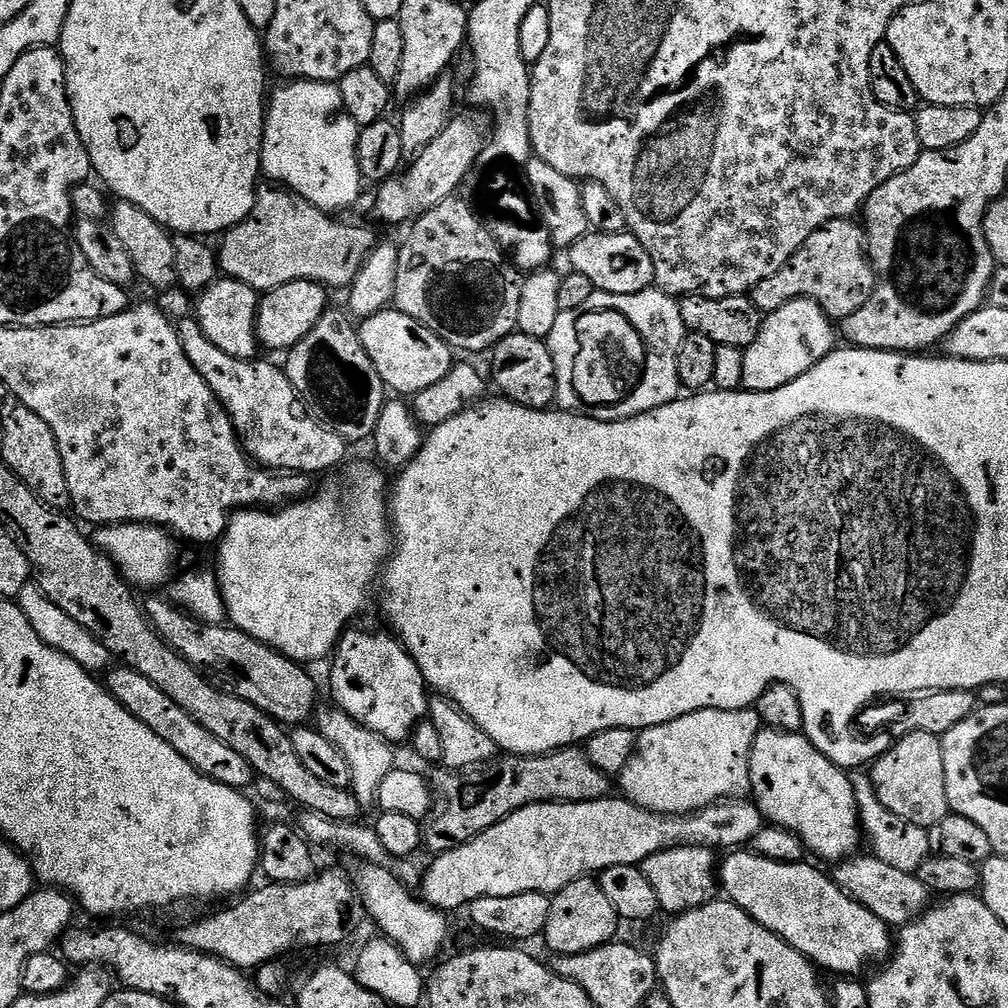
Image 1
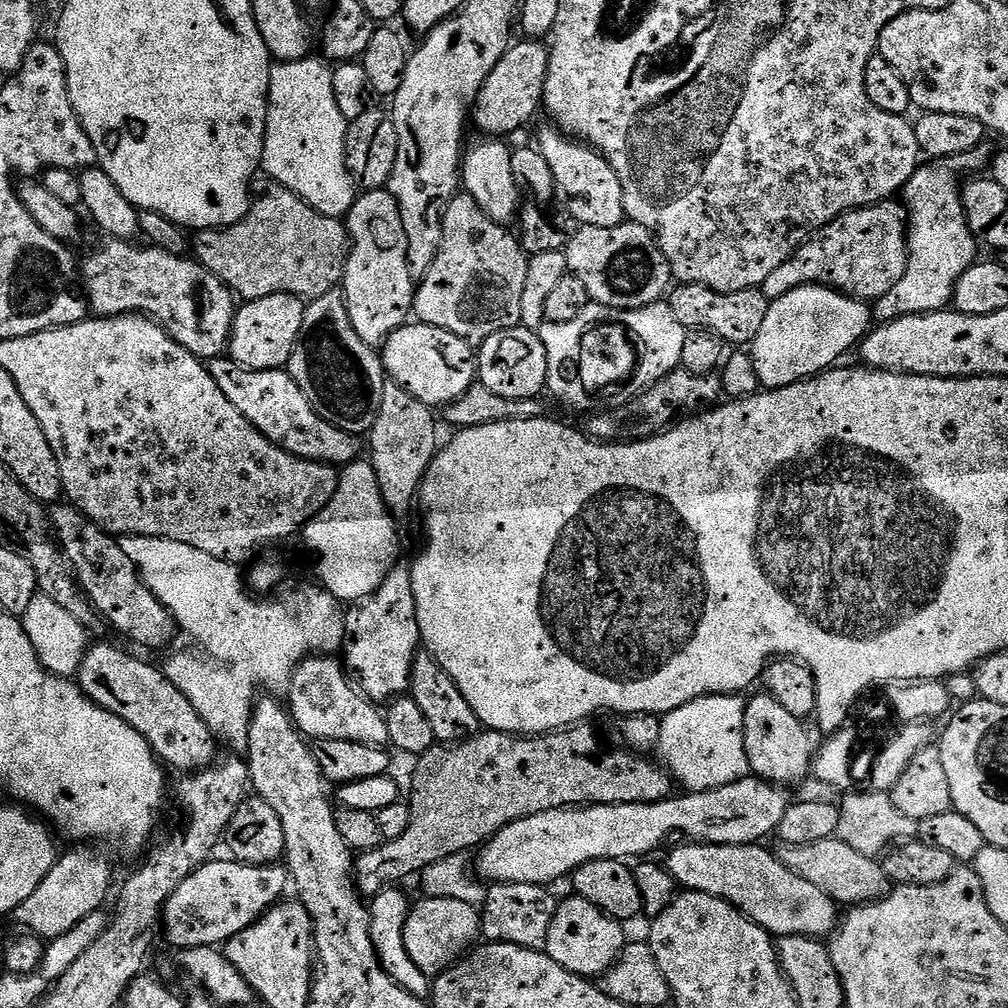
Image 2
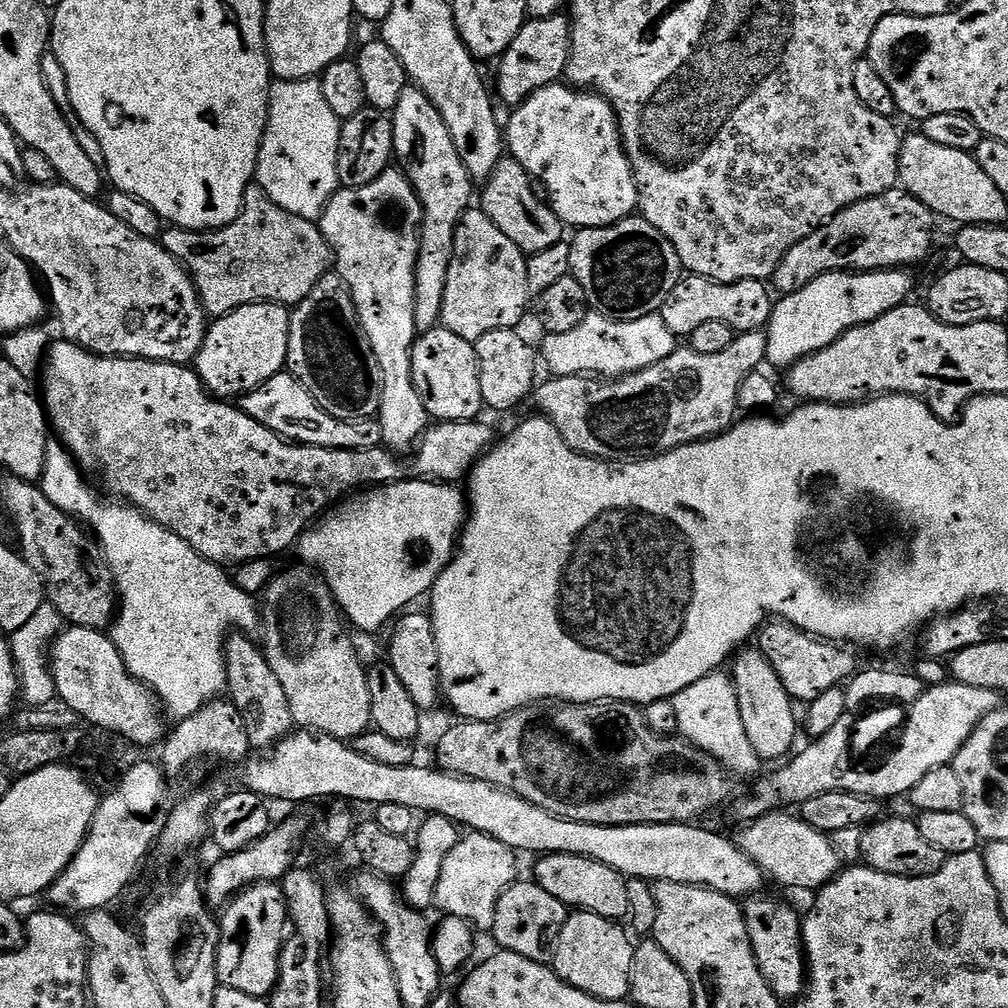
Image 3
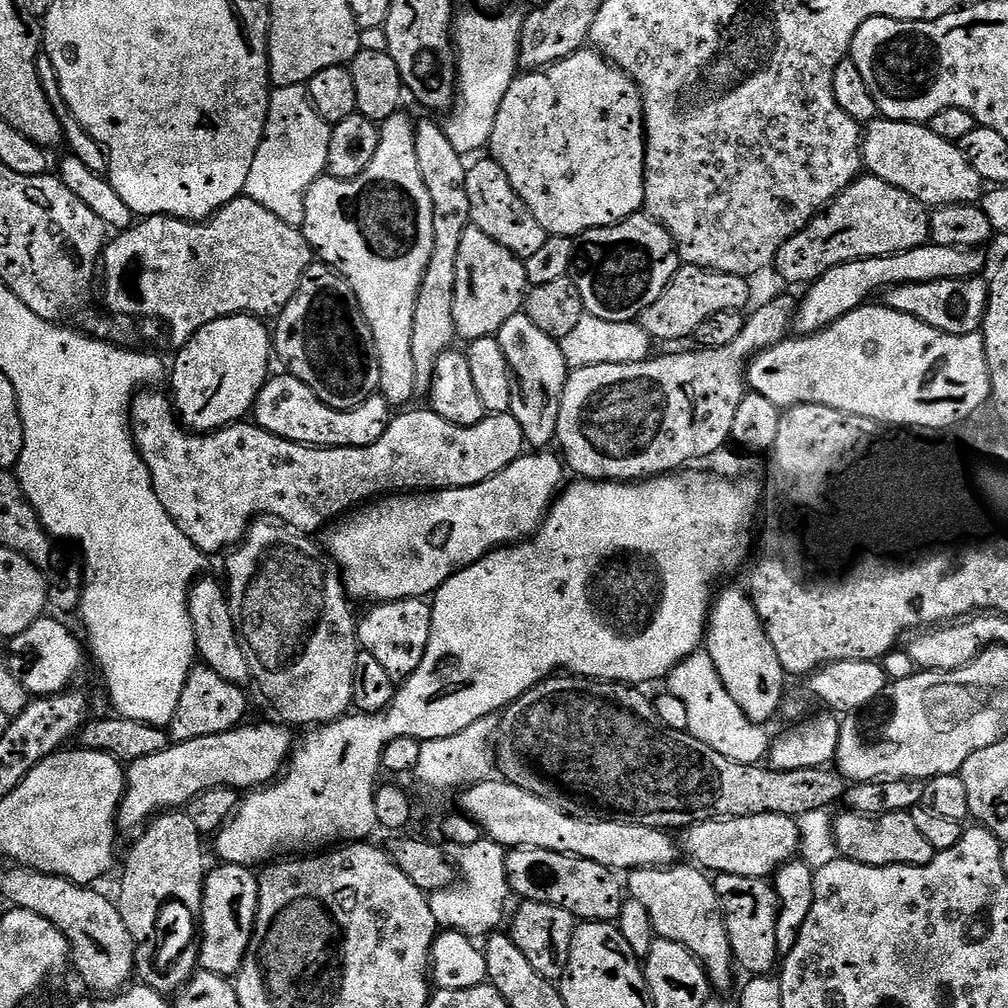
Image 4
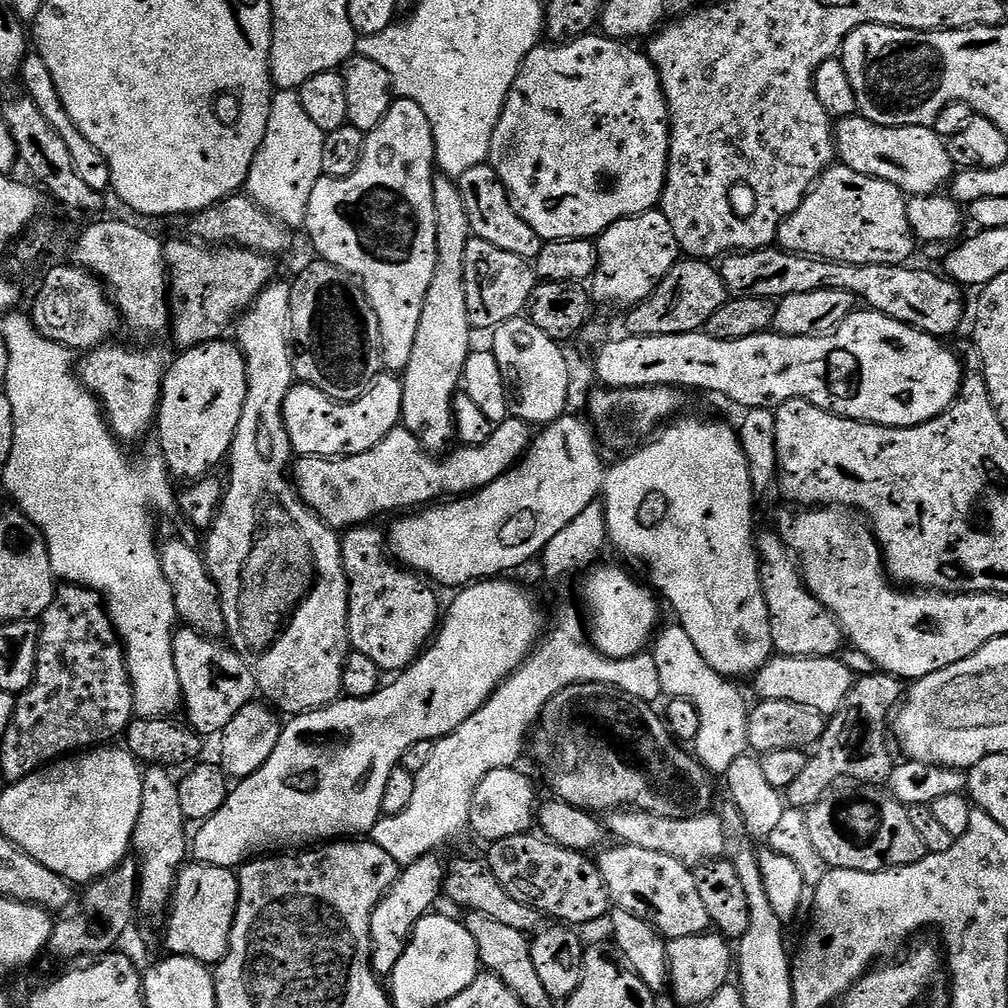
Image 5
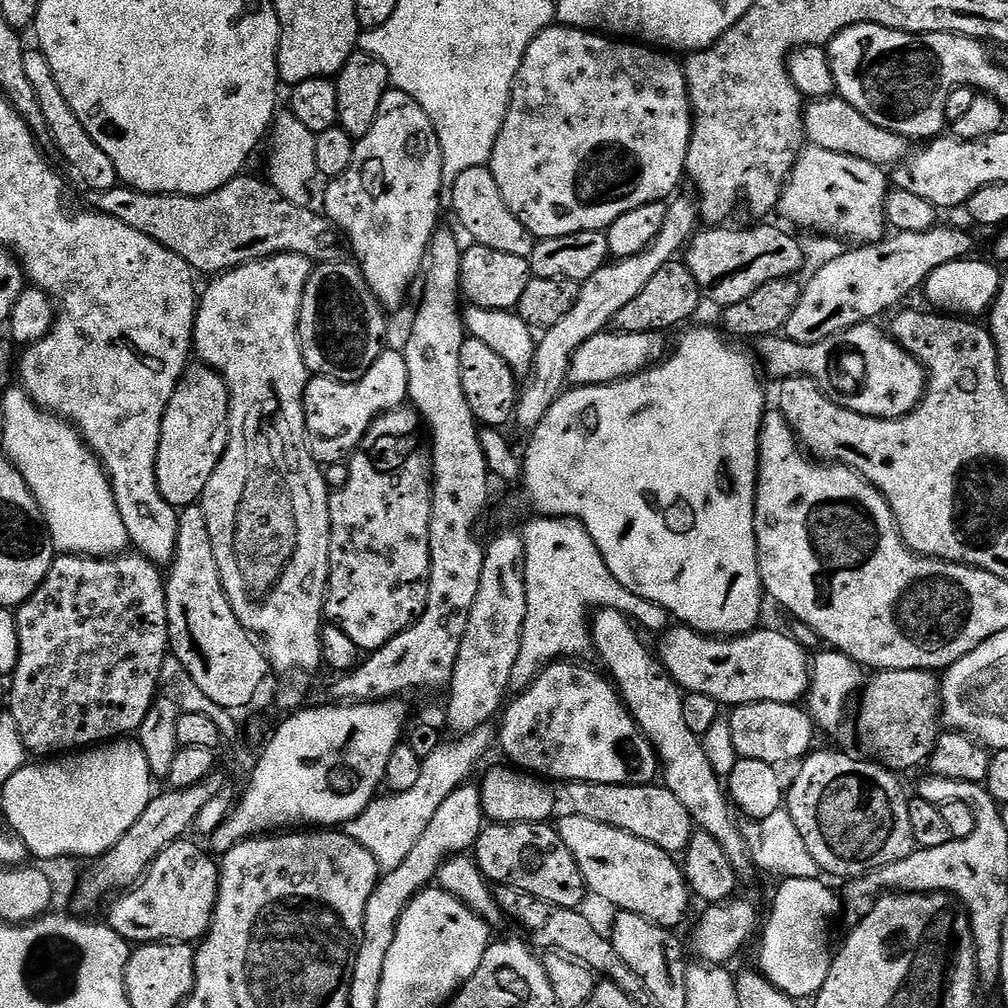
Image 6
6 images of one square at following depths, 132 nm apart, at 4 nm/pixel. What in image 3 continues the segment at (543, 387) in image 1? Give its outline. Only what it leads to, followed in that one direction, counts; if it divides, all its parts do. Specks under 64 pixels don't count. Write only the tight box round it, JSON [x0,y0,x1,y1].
[474,328,538,412]

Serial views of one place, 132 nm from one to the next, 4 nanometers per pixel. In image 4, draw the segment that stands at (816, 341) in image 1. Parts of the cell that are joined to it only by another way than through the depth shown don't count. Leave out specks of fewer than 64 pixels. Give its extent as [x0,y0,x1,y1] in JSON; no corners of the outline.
[795,242,985,334]

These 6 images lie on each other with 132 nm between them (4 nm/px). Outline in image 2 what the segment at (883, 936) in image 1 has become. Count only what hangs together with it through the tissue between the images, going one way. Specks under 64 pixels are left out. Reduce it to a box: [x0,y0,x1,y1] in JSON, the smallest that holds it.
[666,842,838,938]

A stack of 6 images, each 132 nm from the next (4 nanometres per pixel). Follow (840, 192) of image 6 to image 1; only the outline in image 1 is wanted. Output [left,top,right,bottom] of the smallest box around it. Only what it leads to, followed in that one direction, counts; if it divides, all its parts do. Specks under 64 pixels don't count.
[750,218,876,322]

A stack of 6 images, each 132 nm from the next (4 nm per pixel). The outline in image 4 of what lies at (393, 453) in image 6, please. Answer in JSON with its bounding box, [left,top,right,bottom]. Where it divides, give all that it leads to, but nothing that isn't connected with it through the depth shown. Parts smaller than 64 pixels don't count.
[356,598,432,682]

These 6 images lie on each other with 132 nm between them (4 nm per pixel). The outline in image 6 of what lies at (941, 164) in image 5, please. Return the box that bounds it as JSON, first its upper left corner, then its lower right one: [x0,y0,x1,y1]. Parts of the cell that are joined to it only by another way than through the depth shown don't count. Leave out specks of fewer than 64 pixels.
[804,98,909,166]

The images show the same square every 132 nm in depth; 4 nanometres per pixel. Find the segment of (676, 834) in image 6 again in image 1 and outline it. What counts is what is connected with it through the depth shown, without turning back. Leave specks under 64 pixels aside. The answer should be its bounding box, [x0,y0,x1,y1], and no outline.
[830,854,930,929]

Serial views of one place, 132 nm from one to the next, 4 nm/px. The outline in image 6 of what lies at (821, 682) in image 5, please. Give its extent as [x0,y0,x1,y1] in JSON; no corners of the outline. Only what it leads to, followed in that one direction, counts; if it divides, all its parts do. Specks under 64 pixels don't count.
[658,626,812,706]

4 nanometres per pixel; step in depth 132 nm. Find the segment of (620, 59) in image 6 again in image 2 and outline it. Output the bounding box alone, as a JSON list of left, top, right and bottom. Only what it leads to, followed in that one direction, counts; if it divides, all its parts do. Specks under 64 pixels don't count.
[538,126,625,228]

